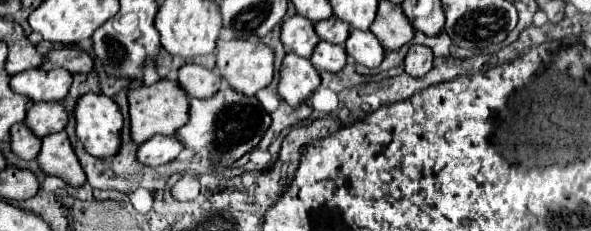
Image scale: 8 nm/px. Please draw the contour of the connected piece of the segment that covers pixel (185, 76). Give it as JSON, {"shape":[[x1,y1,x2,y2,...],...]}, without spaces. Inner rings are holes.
{"shape":[[184,64,178,70,178,82,190,98,208,98,220,90,224,80,216,74,216,70,208,70,198,64]]}

